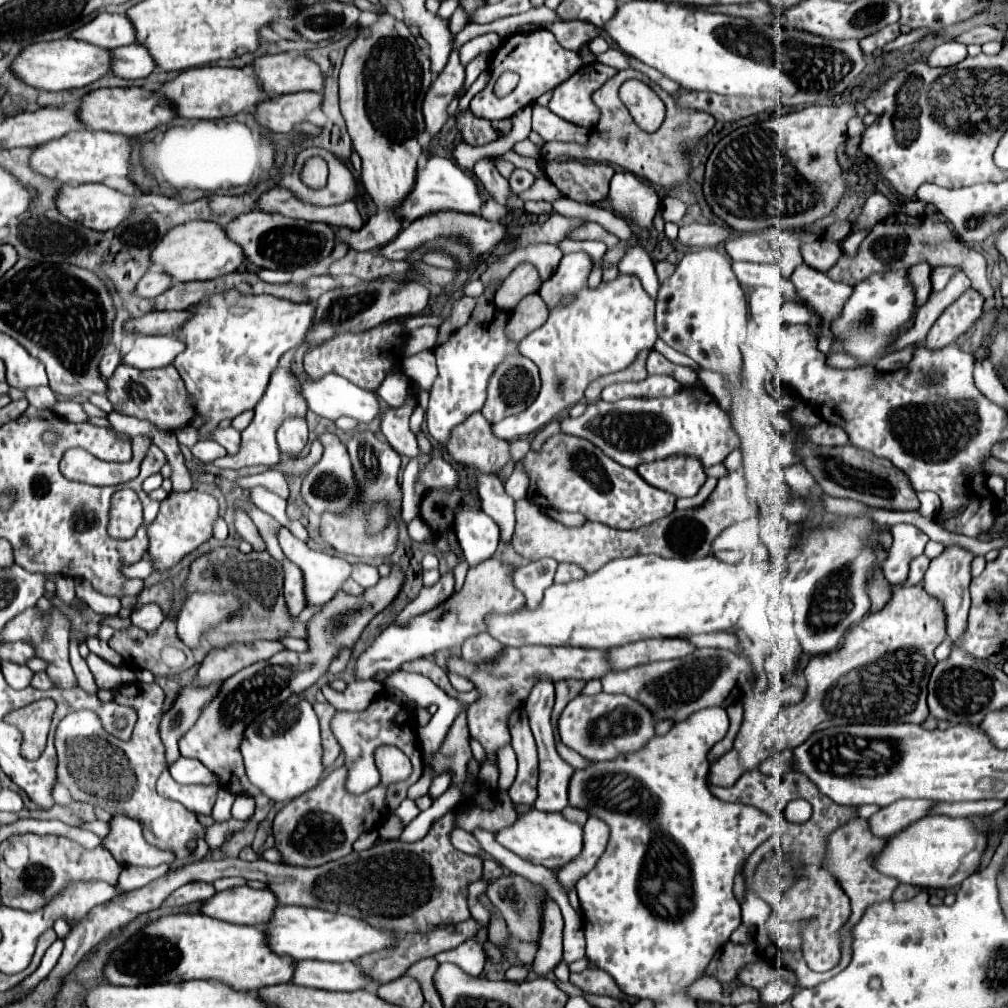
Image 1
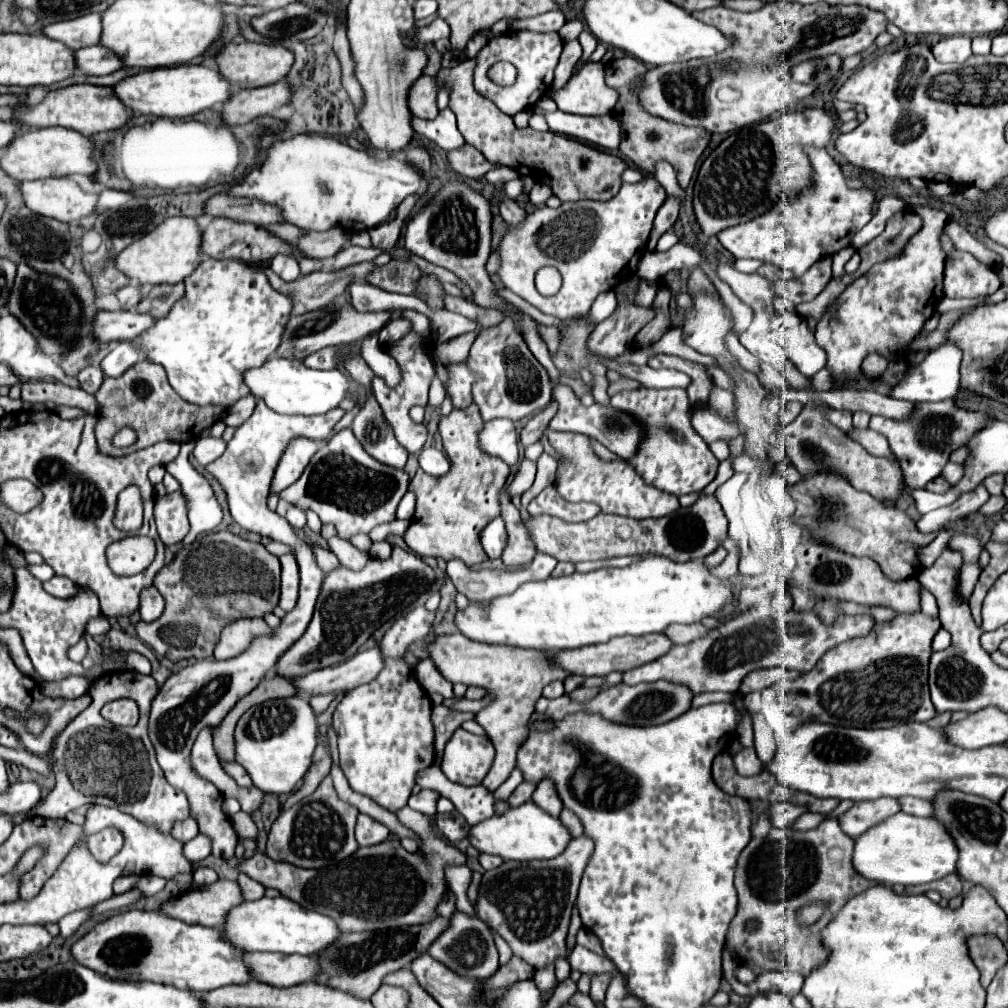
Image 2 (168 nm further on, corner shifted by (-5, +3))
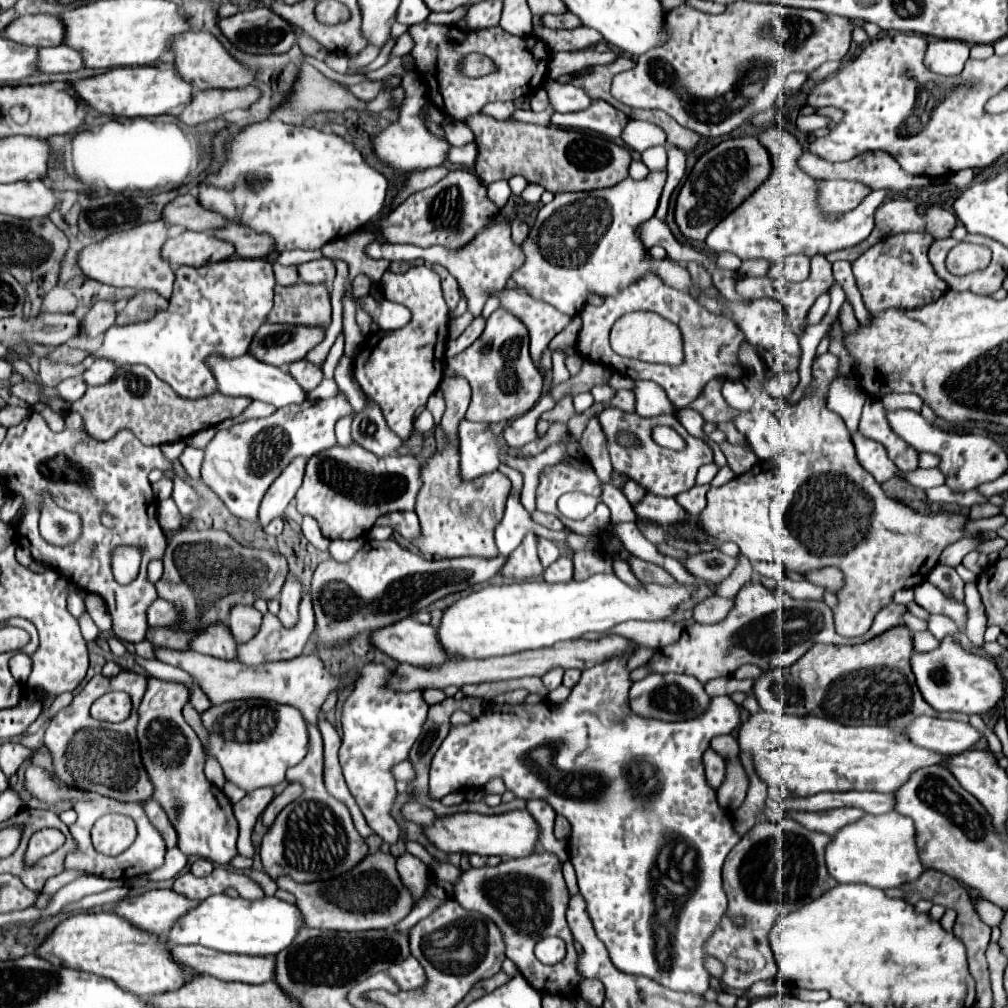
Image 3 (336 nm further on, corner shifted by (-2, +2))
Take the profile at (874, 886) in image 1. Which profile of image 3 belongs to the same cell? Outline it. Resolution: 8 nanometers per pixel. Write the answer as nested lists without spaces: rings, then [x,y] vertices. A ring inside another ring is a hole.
[[[781,819],[779,823],[757,823],[733,847],[723,865],[723,885],[729,899],[727,915],[717,933],[705,943],[707,955],[725,965],[723,983],[727,987],[745,991],[755,981],[779,977],[769,933],[781,915],[793,913],[839,885],[825,867],[825,849],[829,843],[829,835],[811,831],[793,819]],[[733,915],[745,915],[749,923],[737,929],[731,923]]]

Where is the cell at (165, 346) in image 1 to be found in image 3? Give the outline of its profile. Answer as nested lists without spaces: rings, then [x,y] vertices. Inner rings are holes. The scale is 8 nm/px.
[[[95,359],[91,363],[91,367],[83,373],[83,381],[87,385],[105,385],[113,379],[117,371],[117,365],[113,361],[107,361],[107,359]]]

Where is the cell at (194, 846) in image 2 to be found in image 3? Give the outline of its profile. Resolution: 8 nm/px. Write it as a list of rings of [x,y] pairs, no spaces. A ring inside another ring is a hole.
[[[175,847],[175,849],[169,849],[167,855],[165,855],[165,863],[163,867],[157,871],[157,873],[149,873],[149,875],[143,875],[151,881],[163,881],[163,879],[173,879],[181,873],[181,869],[187,865],[187,855]]]

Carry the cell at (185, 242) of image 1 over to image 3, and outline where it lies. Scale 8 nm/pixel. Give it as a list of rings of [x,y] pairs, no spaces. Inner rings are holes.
[[[153,221],[153,223],[141,223],[129,231],[113,233],[107,239],[93,243],[85,247],[79,253],[79,267],[81,271],[97,279],[105,285],[113,287],[131,287],[131,289],[153,289],[161,293],[163,297],[171,297],[175,271],[169,261],[161,257],[161,247],[167,241],[167,223],[165,221]]]

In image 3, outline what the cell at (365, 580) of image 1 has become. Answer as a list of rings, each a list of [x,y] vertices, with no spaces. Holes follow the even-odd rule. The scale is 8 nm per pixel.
[[[331,539],[329,541],[329,555],[335,561],[349,561],[359,549],[361,549],[363,541],[361,539],[353,539],[353,541],[341,541],[341,539]]]

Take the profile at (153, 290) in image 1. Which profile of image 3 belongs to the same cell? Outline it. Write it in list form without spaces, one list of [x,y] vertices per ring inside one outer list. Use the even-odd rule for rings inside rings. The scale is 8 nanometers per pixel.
[[[109,299],[97,301],[83,319],[81,337],[95,337],[99,333],[105,333],[111,325],[115,325],[115,319],[117,319],[115,301]]]

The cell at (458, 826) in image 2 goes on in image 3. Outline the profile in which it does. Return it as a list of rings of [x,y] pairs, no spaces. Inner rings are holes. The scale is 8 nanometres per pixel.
[[[417,801],[407,803],[407,805],[403,807],[403,815],[405,815],[409,821],[413,821],[413,823],[417,823],[417,825],[421,825],[421,827],[429,827],[429,825],[433,825],[433,823],[439,819],[437,813],[435,813],[431,807],[427,807],[427,805],[423,805],[423,803],[417,803]]]

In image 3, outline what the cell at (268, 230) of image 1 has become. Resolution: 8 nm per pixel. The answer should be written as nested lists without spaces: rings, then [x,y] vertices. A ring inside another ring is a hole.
[[[185,231],[179,237],[169,239],[161,253],[173,267],[181,267],[181,265],[201,267],[207,263],[233,257],[235,247],[229,241],[213,237],[211,233]]]

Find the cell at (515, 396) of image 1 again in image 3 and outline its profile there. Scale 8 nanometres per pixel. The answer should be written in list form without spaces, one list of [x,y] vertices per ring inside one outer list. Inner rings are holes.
[[[497,309],[487,319],[481,337],[459,355],[447,359],[447,375],[465,377],[471,385],[473,397],[467,409],[469,421],[501,423],[525,415],[543,393],[543,379],[529,357],[529,335],[517,317]]]

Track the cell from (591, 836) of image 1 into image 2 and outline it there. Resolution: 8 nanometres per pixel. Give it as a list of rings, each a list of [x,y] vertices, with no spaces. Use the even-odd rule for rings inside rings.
[[[580,836],[572,838],[556,860],[504,862],[500,868],[486,870],[482,874],[482,894],[478,888],[478,900],[474,904],[476,916],[506,940],[514,956],[526,960],[536,970],[554,964],[556,958],[568,958],[570,948],[566,936],[570,912],[576,904],[580,878],[592,850],[594,842],[588,836]]]

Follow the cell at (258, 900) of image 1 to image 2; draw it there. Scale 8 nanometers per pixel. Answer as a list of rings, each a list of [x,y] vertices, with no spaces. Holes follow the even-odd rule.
[[[216,880],[204,888],[190,888],[188,892],[164,902],[160,912],[188,924],[218,928],[230,908],[242,902],[240,886],[230,880]]]

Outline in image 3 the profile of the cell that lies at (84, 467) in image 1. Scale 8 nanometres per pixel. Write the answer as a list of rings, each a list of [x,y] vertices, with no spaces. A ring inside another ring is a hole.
[[[123,365],[117,369],[113,381],[89,387],[85,395],[71,405],[71,409],[81,413],[87,433],[95,439],[109,441],[121,429],[129,429],[145,445],[165,445],[189,439],[203,429],[215,427],[225,419],[233,419],[249,403],[251,401],[245,397],[229,397],[223,393],[215,393],[213,397],[205,397],[201,401],[185,401],[183,397],[177,397],[171,385],[161,381],[149,367]]]

